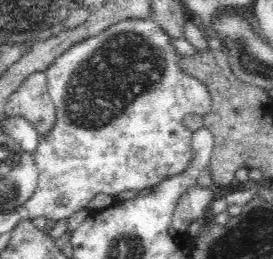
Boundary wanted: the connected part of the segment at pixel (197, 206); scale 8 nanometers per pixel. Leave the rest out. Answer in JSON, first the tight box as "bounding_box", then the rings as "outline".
{"bounding_box":[172,185,214,235],"outline":[[[196,185],[188,189],[179,200],[173,212],[172,226],[178,234],[187,235],[189,226],[206,214],[207,206],[214,201],[211,186]]]}

